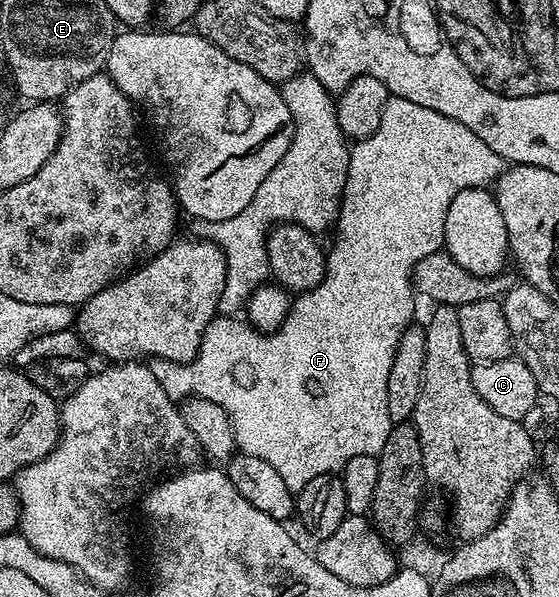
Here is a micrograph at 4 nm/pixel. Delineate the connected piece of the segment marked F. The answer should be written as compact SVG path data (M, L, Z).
M394 97L388 98L385 109L381 113L381 125L377 125L377 133L373 133L368 139L360 139L350 148L350 157L348 161L347 179L344 181L342 202L339 205L339 213L337 220L337 230L335 235L335 248L329 251L327 255L327 272L325 277L311 291L305 291L294 296L293 302L290 304L287 316L283 318L283 323L278 328L270 333L251 326L250 322L244 321L239 317L216 317L205 329L203 340L199 346L197 357L191 363L170 363L168 359L150 360L149 366L153 377L157 377L157 381L161 381L161 389L165 389L165 393L170 399L182 401L188 397L195 396L200 399L208 399L217 405L221 405L221 409L225 409L225 413L229 413L229 421L233 425L233 433L235 434L235 446L242 454L252 455L253 457L261 457L261 461L269 461L269 465L273 465L273 469L277 469L279 474L285 481L285 485L289 485L289 489L293 493L298 493L305 489L305 485L309 485L309 481L313 481L313 477L318 475L329 475L332 473L342 472L345 464L353 457L361 457L362 455L378 456L379 450L385 445L385 441L389 437L393 426L389 417L389 409L387 408L387 382L389 381L389 369L393 365L393 357L397 345L401 341L401 337L407 332L407 328L412 326L415 315L415 299L417 300L417 292L413 286L413 268L415 264L420 263L425 257L429 257L434 251L440 250L443 247L443 234L445 233L445 213L449 213L449 205L453 205L453 197L457 197L457 193L461 193L470 187L486 188L488 185L494 184L495 180L503 174L505 170L505 161L497 153L493 153L493 149L489 149L489 145L485 145L485 141L481 141L481 137L477 137L477 133L473 133L469 129L465 129L465 125L461 125L461 121L453 121L449 117L445 117L441 113L437 113L433 109L425 109L425 105L413 105L413 101L405 101Z

